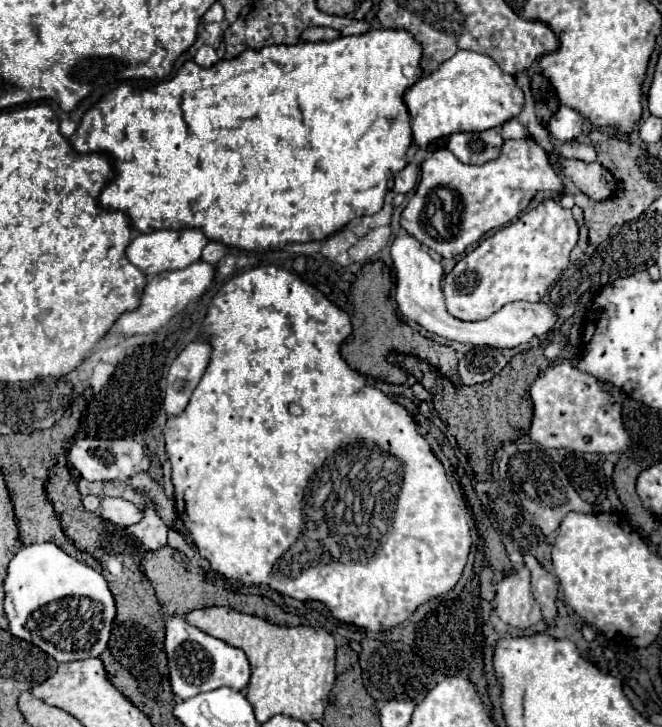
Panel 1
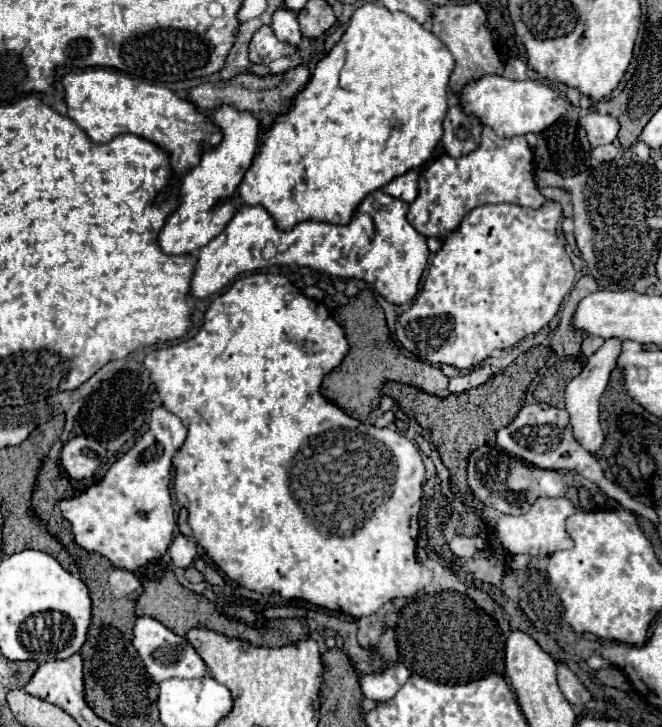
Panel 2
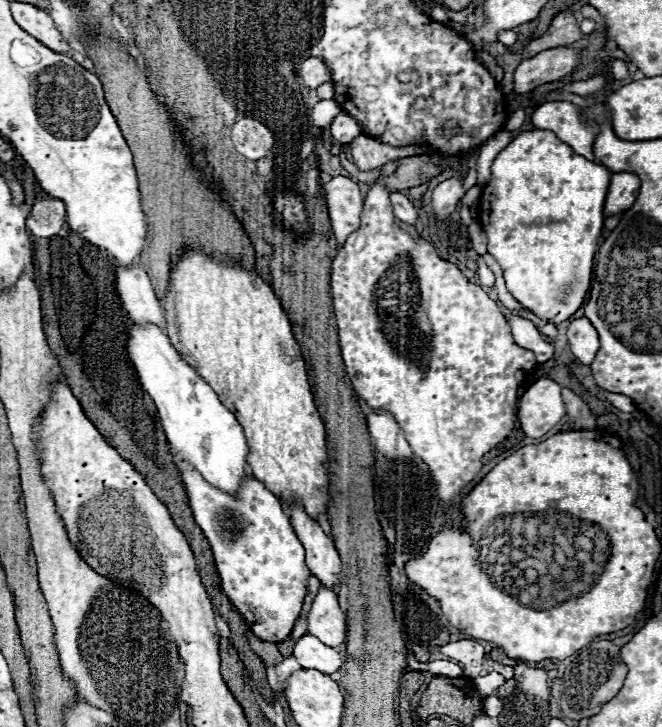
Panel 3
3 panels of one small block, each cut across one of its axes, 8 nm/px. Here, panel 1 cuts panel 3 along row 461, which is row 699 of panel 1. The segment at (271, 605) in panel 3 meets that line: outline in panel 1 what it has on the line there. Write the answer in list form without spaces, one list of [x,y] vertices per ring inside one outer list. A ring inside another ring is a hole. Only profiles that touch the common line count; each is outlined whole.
[[[172,616],[166,620],[166,638],[164,648],[168,656],[170,668],[170,684],[176,698],[192,698],[200,692],[216,690],[220,686],[228,686],[234,690],[242,690],[250,680],[250,664],[246,654],[226,642],[204,634],[202,630],[190,626],[182,616]]]

